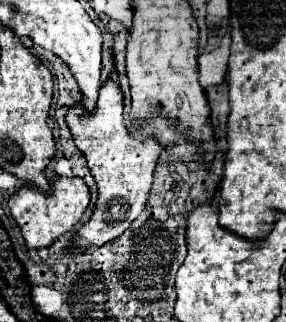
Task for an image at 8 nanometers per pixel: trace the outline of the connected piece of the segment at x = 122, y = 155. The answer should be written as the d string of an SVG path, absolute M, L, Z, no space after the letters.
M108 77L100 87L100 97L92 113L82 103L74 105L66 113L66 123L72 131L76 147L86 155L90 173L98 185L98 201L90 221L76 233L74 247L84 251L90 245L104 245L116 239L128 229L128 225L144 211L148 191L152 185L152 173L162 153L160 143L150 137L144 143L136 141L124 125L124 95L114 77Z

